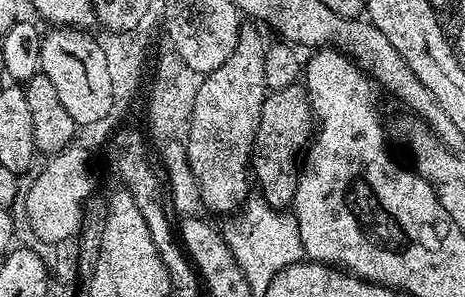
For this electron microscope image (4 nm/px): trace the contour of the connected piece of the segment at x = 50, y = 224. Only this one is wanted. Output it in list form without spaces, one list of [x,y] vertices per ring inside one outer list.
[[[66,150],[50,157],[43,165],[37,178],[29,183],[26,192],[26,208],[29,224],[35,236],[45,242],[56,242],[63,237],[77,234],[80,231],[80,212],[82,206],[75,202],[83,192],[83,182],[87,190],[87,182],[92,174],[92,165],[85,165],[85,154],[75,150]]]

